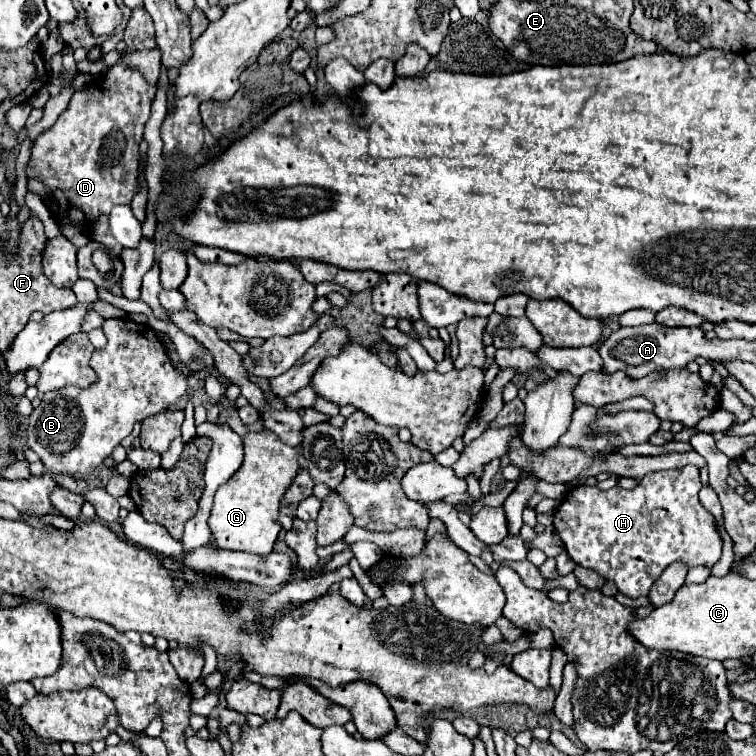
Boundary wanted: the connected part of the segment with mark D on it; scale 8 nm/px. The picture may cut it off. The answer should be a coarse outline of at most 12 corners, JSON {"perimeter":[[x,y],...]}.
{"perimeter":[[117,59],[35,139],[57,217],[131,203],[155,91]]}

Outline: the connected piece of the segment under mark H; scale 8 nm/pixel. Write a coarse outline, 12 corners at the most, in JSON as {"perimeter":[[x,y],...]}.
{"perimeter":[[695,465],[631,491],[579,485],[553,513],[575,565],[643,597],[721,537]]}

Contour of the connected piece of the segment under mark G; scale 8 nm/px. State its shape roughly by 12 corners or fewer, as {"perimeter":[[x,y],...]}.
{"perimeter":[[267,429],[215,493],[221,549],[267,555],[301,465]]}

